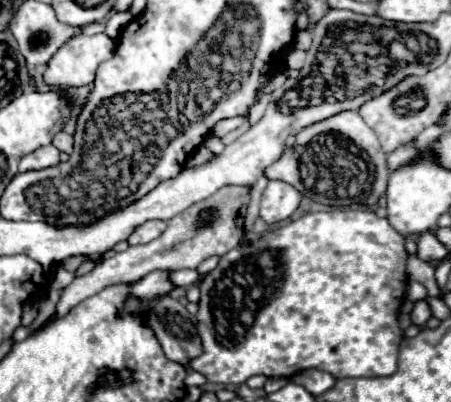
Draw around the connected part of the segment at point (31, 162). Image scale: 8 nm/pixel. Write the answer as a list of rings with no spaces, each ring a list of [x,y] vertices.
[[[48,144],[48,146],[42,146],[42,148],[26,154],[20,160],[20,172],[58,166],[58,162],[60,162],[60,150],[54,144]]]

